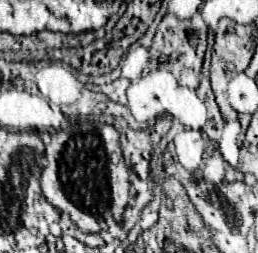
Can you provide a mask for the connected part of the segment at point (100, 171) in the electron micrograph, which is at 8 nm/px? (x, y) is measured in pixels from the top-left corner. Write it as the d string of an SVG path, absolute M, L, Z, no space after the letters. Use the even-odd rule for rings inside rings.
M82 120L66 130L52 134L52 142L46 146L46 160L48 164L44 166L40 178L42 192L46 200L60 212L68 214L82 232L100 234L102 230L108 230L108 214L116 222L122 220L130 198L130 170L124 162L114 126Z

